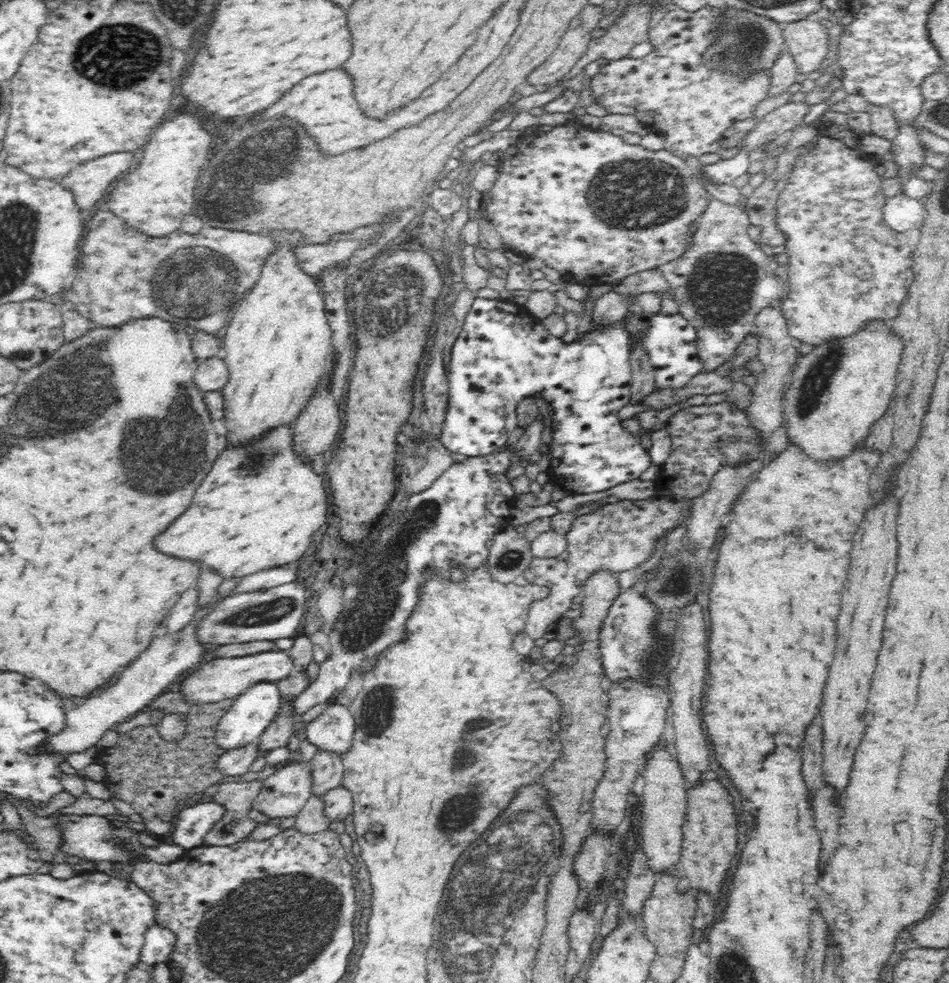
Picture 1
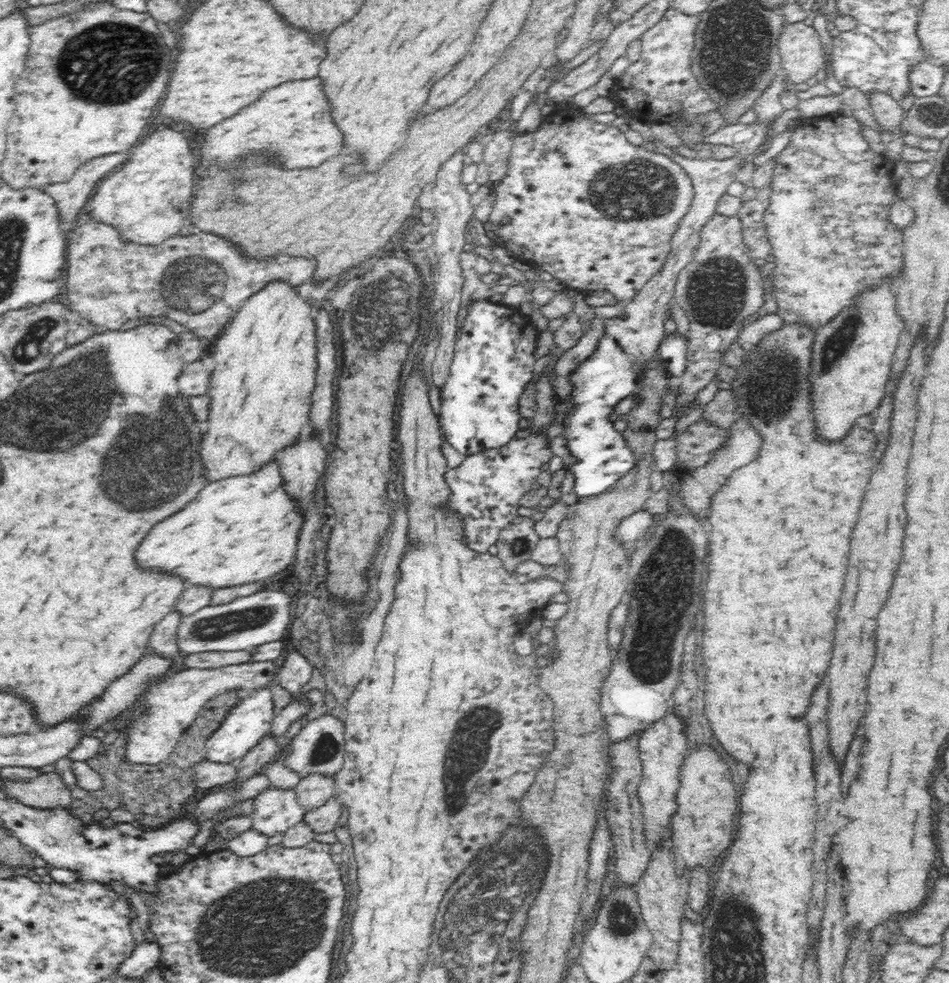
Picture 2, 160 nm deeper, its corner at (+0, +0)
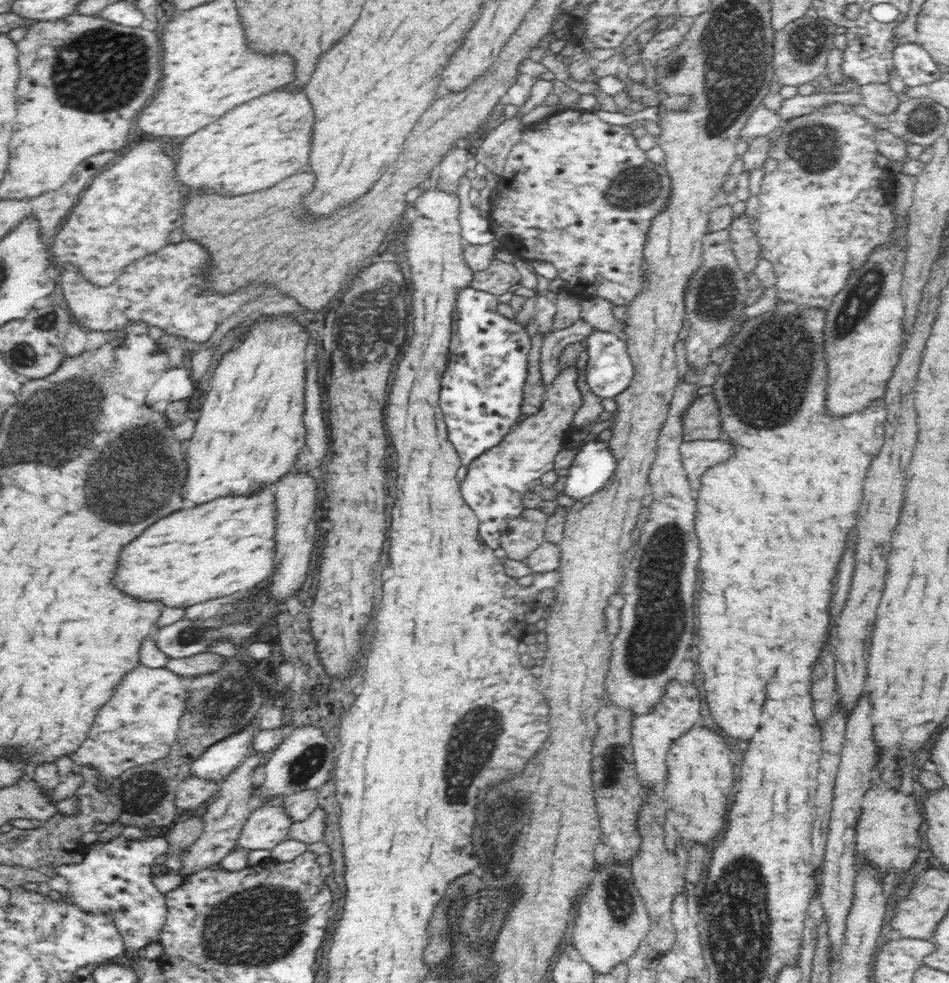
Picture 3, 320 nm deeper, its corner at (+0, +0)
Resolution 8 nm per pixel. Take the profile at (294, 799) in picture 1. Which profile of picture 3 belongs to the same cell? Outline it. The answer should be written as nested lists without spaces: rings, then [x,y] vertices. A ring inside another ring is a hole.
[[[280,802],[258,806],[246,819],[236,847],[271,851],[288,838],[292,823]]]

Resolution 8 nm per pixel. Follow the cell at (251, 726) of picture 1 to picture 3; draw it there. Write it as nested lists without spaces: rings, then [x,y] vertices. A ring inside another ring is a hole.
[[[254,720],[238,734],[230,734],[217,744],[205,748],[206,752],[192,762],[190,775],[221,783],[234,772],[242,761],[253,754],[252,735],[258,730],[260,720]]]

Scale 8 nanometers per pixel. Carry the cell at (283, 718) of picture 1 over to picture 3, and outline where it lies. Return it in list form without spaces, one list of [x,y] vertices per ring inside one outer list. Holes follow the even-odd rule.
[[[253,753],[242,761],[232,774],[228,774],[225,780],[219,783],[219,790],[216,792],[216,798],[212,802],[206,803],[206,813],[203,814],[203,831],[188,848],[188,853],[181,856],[181,868],[178,872],[184,878],[190,874],[196,874],[204,868],[211,867],[230,853],[236,846],[237,840],[242,832],[244,823],[253,811],[252,790],[253,778],[252,771],[260,764],[264,764],[267,755]]]

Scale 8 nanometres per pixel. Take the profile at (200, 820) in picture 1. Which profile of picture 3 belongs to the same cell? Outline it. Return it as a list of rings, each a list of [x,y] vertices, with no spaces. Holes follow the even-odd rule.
[[[167,830],[149,831],[142,840],[128,840],[120,834],[108,842],[96,841],[84,846],[84,860],[80,864],[62,864],[52,868],[68,880],[69,896],[82,912],[109,914],[113,918],[126,951],[126,957],[120,960],[122,964],[134,960],[141,948],[159,942],[167,906],[165,895],[152,883],[150,866],[168,850],[167,846]]]

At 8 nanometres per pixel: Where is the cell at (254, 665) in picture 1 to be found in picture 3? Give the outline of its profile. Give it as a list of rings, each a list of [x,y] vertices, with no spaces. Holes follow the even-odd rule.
[[[138,666],[127,672],[118,683],[114,696],[95,716],[87,740],[70,755],[73,764],[92,766],[99,774],[97,788],[108,789],[112,780],[126,769],[164,758],[176,742],[190,680],[190,677],[178,676],[166,667]]]

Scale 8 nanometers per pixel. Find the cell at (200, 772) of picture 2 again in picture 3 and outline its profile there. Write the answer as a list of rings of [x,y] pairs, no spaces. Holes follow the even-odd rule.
[[[189,775],[176,787],[175,805],[182,811],[198,809],[218,790],[218,782]]]

